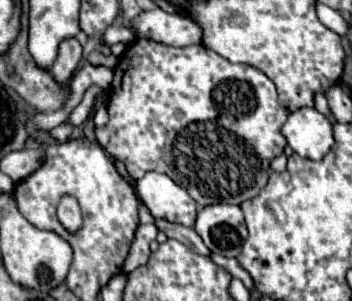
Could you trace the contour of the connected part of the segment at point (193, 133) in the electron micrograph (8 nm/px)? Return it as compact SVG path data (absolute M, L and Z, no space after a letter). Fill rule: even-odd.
M137 39L133 47L127 47L123 59L115 65L115 77L111 83L111 99L109 99L109 123L103 129L95 129L97 141L99 145L115 159L121 159L129 171L131 177L141 179L147 171L159 171L169 175L177 185L181 185L183 189L187 189L187 193L199 203L199 205L213 205L213 203L231 203L231 205L239 205L251 197L255 197L269 179L269 161L277 155L283 153L285 149L285 137L281 135L281 127L285 123L287 111L279 105L277 101L277 89L273 85L273 81L259 69L251 67L251 65L235 65L229 63L225 57L217 55L215 51L199 45L189 45L189 47L167 47L167 45L159 45L155 41L149 39ZM137 43L145 43L145 57L139 55L139 45Z

